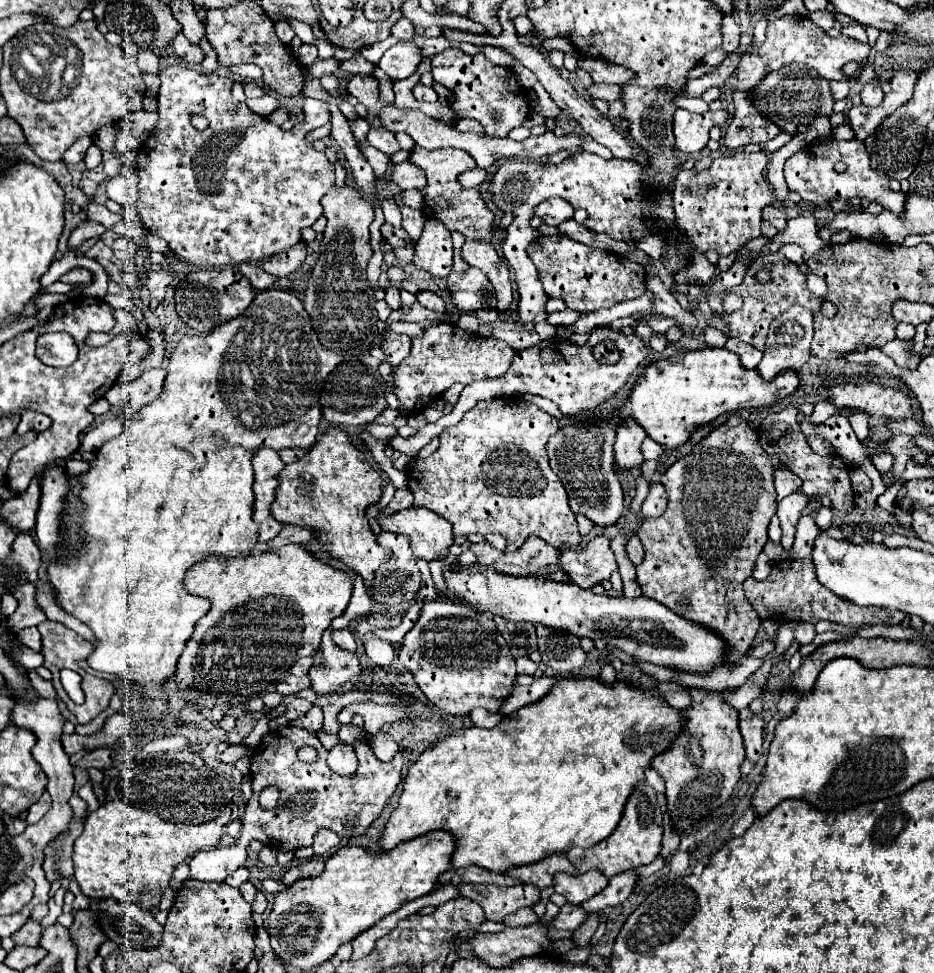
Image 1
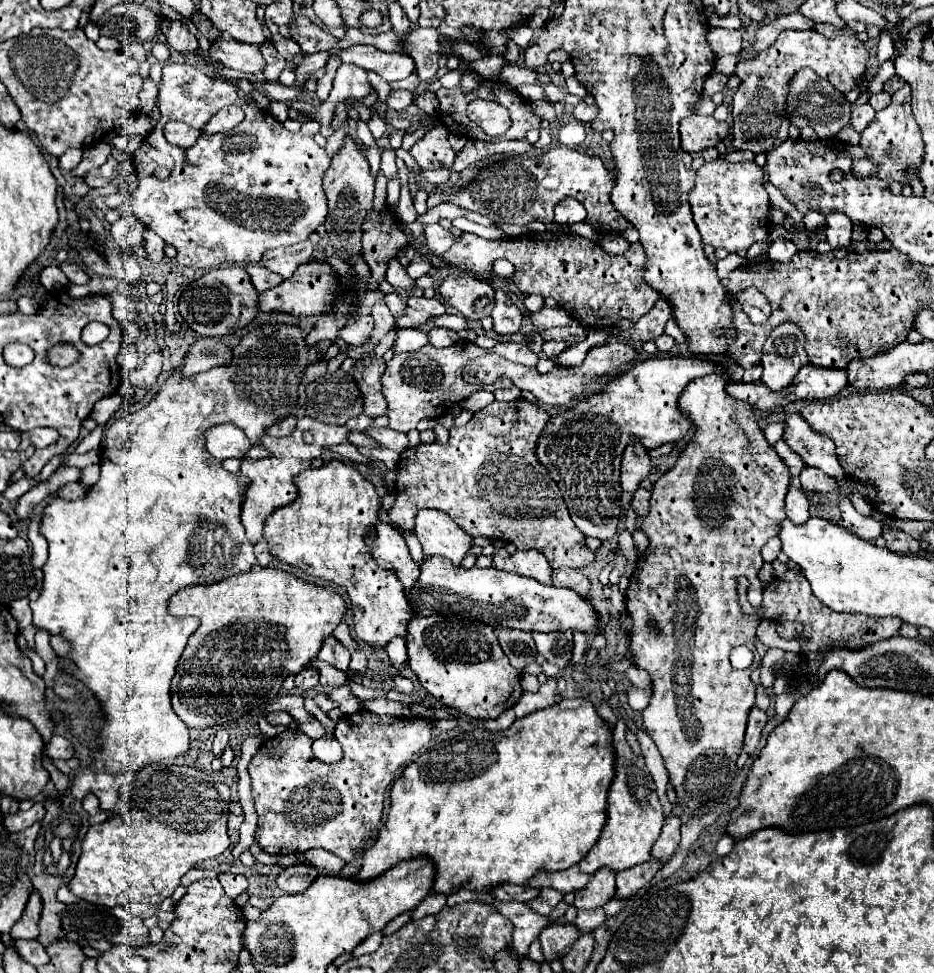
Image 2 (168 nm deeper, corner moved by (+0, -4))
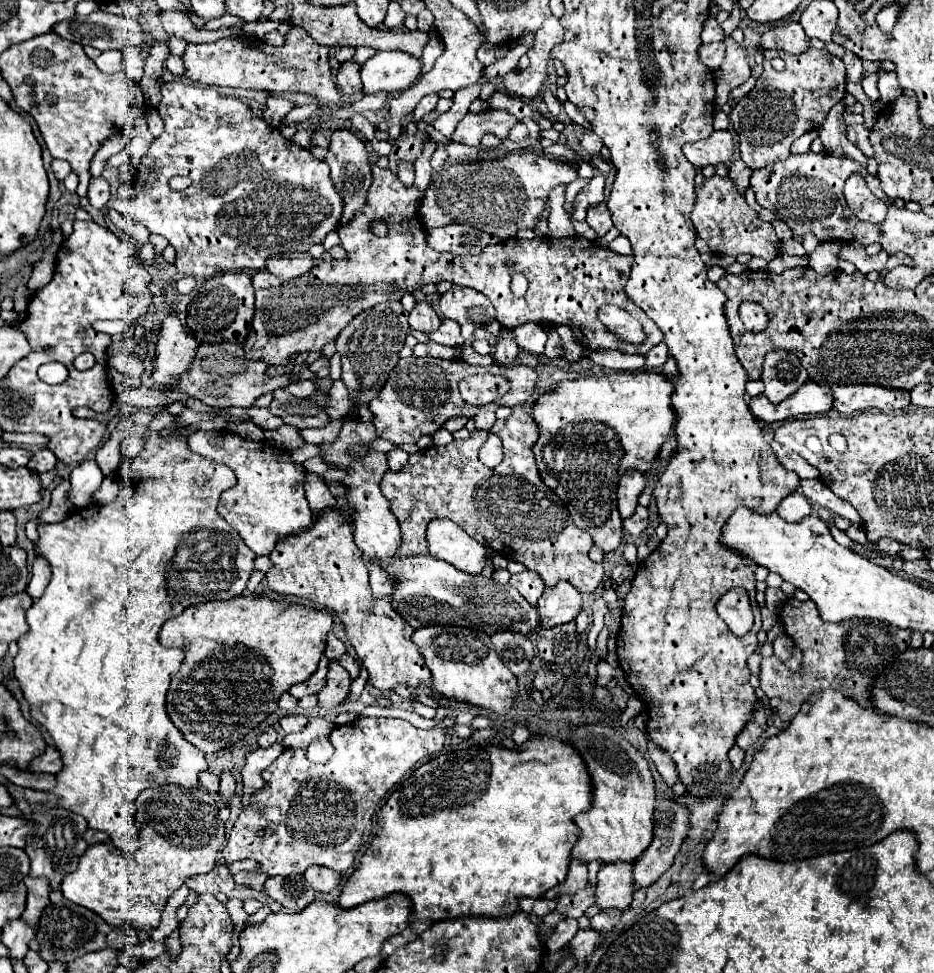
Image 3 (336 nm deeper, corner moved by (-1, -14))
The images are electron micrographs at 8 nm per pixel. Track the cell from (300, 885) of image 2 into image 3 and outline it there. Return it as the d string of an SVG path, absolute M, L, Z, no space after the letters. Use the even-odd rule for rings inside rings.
M291 874L291 876L271 876L265 882L265 892L285 906L291 912L301 912L307 904L315 900L315 890L309 886L309 882L303 878L303 874Z

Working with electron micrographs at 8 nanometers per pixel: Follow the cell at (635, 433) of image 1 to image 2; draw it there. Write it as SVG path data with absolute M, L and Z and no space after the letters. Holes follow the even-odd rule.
M638 442L630 444L622 456L622 474L620 474L622 490L636 492L638 484L648 476L648 472L650 472L648 452Z

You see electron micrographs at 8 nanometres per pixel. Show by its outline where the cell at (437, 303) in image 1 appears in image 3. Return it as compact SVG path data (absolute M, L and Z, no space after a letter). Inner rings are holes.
M421 302L411 310L409 326L419 330L419 332L431 332L431 330L437 330L441 326L441 318L431 304Z

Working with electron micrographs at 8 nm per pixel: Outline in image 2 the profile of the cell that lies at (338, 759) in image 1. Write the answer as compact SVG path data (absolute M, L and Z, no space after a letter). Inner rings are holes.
M324 734L322 738L314 740L314 754L318 760L326 762L326 764L334 764L342 758L342 750L340 750L340 744L336 742L336 738L332 734Z

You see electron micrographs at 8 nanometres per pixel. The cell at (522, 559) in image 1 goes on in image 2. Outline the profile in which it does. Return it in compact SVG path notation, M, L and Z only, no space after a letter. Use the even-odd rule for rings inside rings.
M500 548L494 554L494 566L500 570L508 570L508 572L516 572L520 576L528 576L534 578L542 584L552 584L552 568L548 566L548 560L542 556L542 552L538 550L526 550L526 552L516 552L516 554L508 554L504 548Z

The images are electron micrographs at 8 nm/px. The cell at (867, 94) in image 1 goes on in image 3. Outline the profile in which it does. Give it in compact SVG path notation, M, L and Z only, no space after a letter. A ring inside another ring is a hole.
M863 124L847 126L847 138L851 144L855 144L865 156L873 156L873 148L869 142L869 130Z

